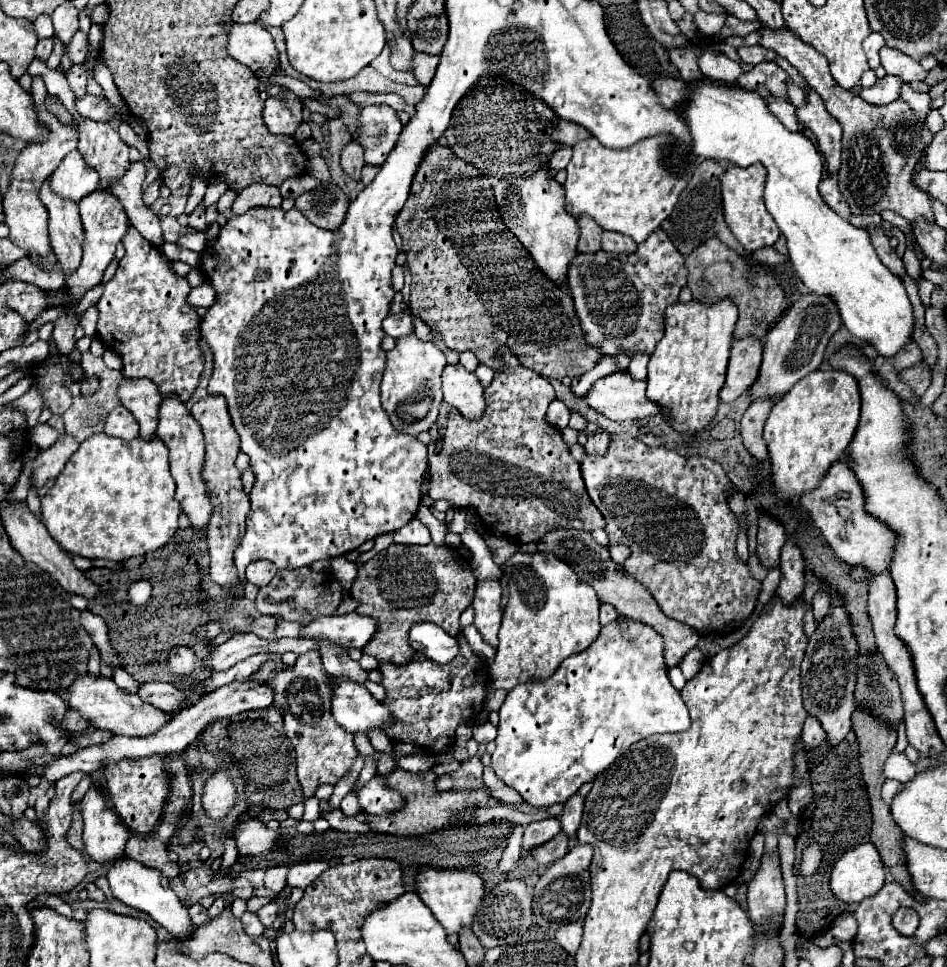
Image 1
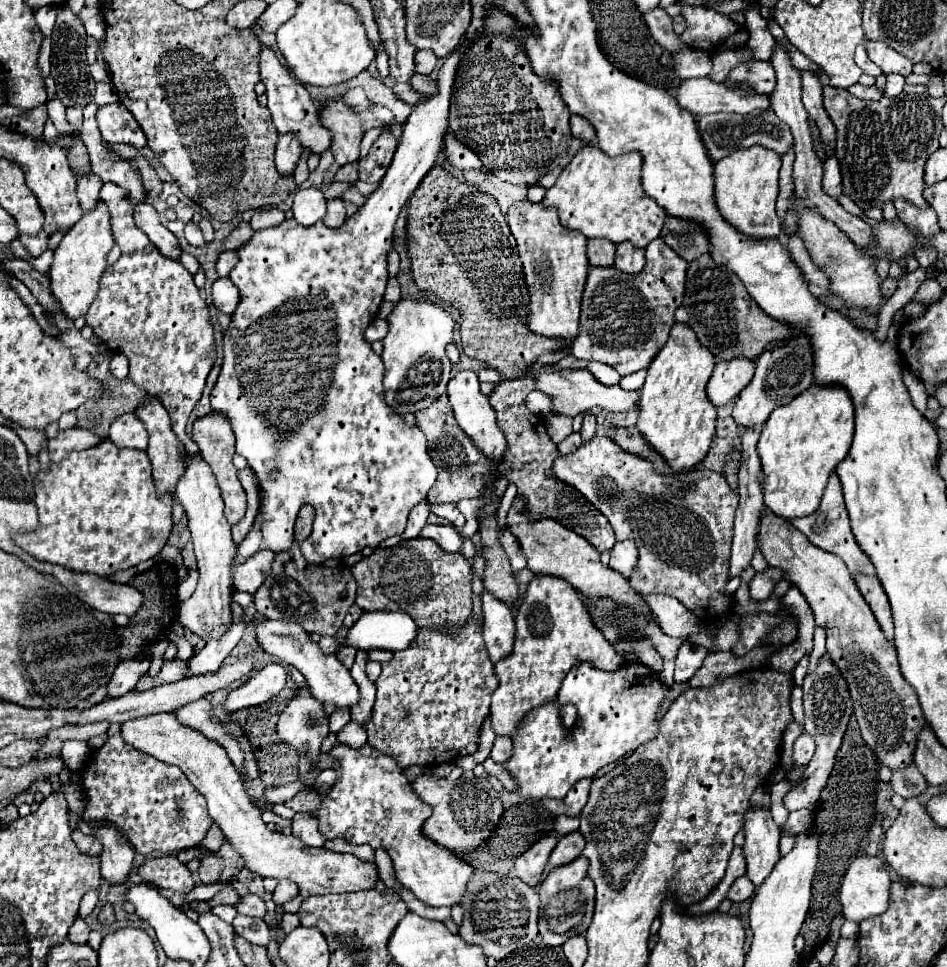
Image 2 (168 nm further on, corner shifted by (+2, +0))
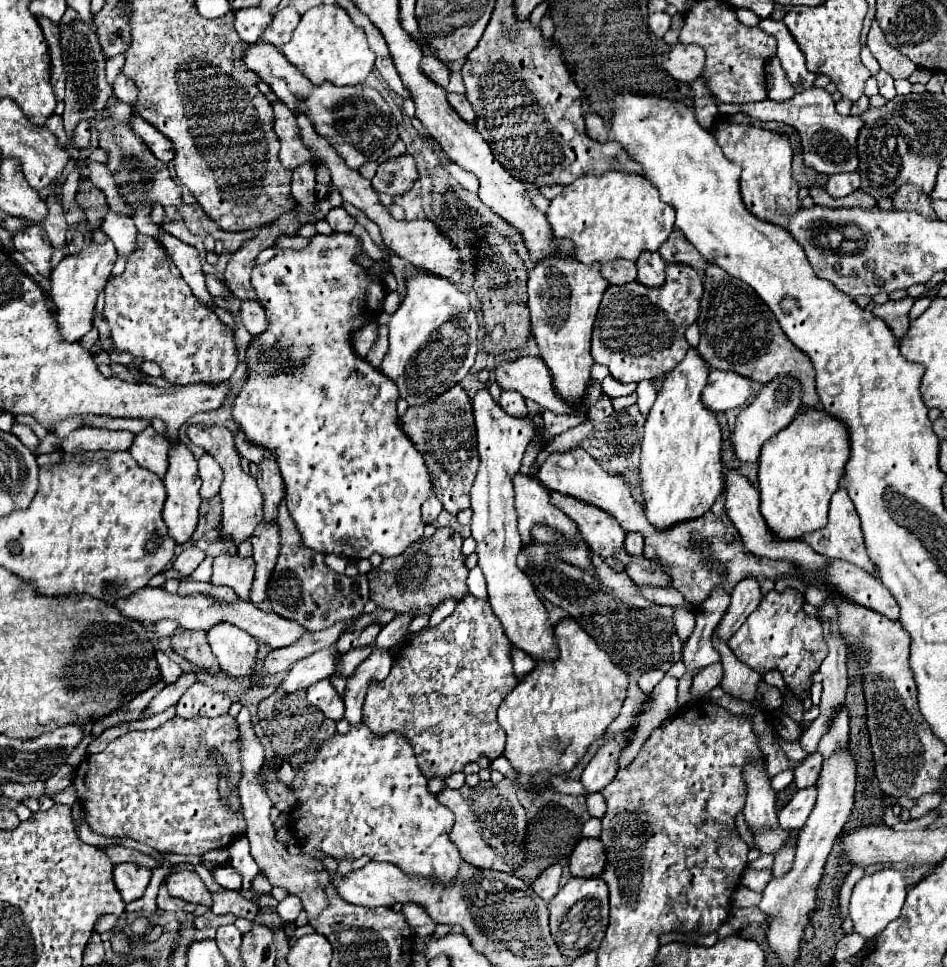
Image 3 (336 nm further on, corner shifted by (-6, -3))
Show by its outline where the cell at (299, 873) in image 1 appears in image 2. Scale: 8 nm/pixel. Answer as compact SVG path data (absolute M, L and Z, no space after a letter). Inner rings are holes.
M285 880L285 882L279 882L279 884L277 884L277 888L273 890L273 902L279 906L279 904L283 904L283 902L293 900L297 894L299 894L297 884L295 884L295 882Z

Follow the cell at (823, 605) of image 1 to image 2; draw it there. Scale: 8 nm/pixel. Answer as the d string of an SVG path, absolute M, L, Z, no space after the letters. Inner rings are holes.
M815 628L815 634L813 634L813 650L811 650L811 664L815 666L817 664L817 658L825 656L825 630L823 628Z

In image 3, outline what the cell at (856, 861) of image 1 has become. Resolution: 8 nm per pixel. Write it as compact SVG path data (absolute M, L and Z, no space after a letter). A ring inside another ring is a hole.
M883 869L879 873L873 875L865 875L853 889L851 895L851 919L855 925L855 931L859 935L863 935L865 939L873 939L877 937L891 921L895 921L901 913L901 907L905 903L905 895L907 895L907 885L903 881L901 871L897 869Z

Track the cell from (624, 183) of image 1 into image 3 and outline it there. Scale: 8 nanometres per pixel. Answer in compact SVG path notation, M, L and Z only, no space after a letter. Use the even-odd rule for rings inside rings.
M605 173L601 177L587 175L575 179L571 185L557 195L547 209L547 221L553 227L557 239L569 239L573 243L573 257L583 265L603 265L615 259L629 259L637 261L643 251L657 251L665 237L675 227L675 213L673 209L659 199L659 191L641 175L627 175L627 173Z

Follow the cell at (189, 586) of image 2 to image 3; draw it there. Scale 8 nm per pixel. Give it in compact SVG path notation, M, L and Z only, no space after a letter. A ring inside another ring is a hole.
M239 555L215 557L211 583L231 587L243 601L249 599L253 577L255 577L255 565L251 557L239 557Z

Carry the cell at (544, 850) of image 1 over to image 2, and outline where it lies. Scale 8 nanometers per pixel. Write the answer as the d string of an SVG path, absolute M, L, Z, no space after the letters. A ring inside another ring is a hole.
M571 832L557 842L555 850L549 856L549 864L551 866L569 864L573 858L577 858L581 854L583 848L585 848L585 840L581 838L581 832Z

